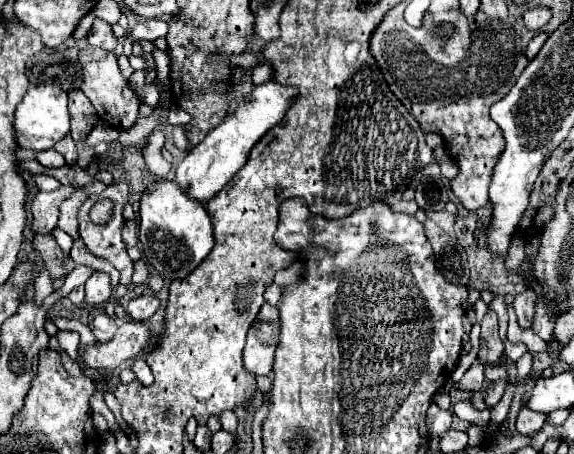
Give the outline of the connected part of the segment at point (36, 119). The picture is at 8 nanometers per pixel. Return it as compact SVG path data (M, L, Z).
M58 80L42 82L38 86L30 86L28 92L24 94L24 100L16 108L16 142L22 148L32 148L32 150L48 150L52 148L58 140L62 140L70 132L70 114L68 114L68 96L58 84Z

